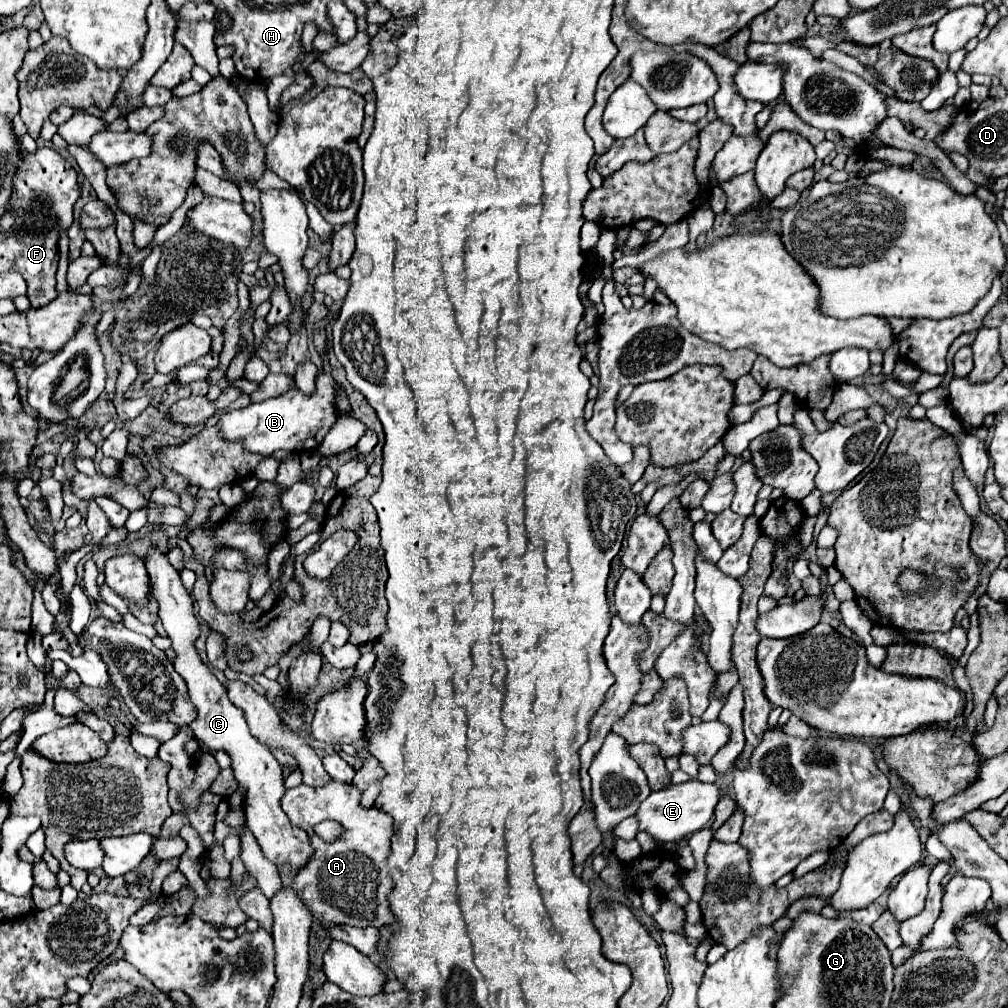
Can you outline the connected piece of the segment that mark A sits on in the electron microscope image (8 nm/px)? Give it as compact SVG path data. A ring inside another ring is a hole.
M331 781L321 789L313 789L305 783L299 787L287 789L281 799L281 807L291 819L293 825L301 827L313 847L313 855L309 863L297 873L295 885L297 893L309 903L309 909L315 915L315 923L319 927L325 925L357 925L357 927L381 927L391 925L393 915L389 911L387 895L393 889L393 881L387 869L387 857L391 853L389 841L393 835L391 817L381 809L363 809L359 805L361 791L351 783ZM323 819L335 819L339 823L349 823L341 841L327 843L313 831L313 825Z

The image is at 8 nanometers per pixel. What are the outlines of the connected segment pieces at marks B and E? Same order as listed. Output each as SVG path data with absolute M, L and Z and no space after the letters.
M319 373L315 377L317 391L313 395L303 395L297 387L293 387L289 393L281 397L273 397L261 403L251 403L245 409L235 409L231 413L223 413L219 417L217 429L221 437L229 443L241 443L247 451L259 453L263 457L279 451L305 451L315 449L321 445L321 439L327 435L329 427L337 421L337 407L333 401L335 389L333 389L333 377L327 373Z
M689 779L679 785L669 785L665 789L651 791L651 795L639 805L635 817L639 821L639 829L645 829L655 841L679 841L691 837L695 831L703 829L711 821L719 799L721 789L715 783L701 783L697 779Z

